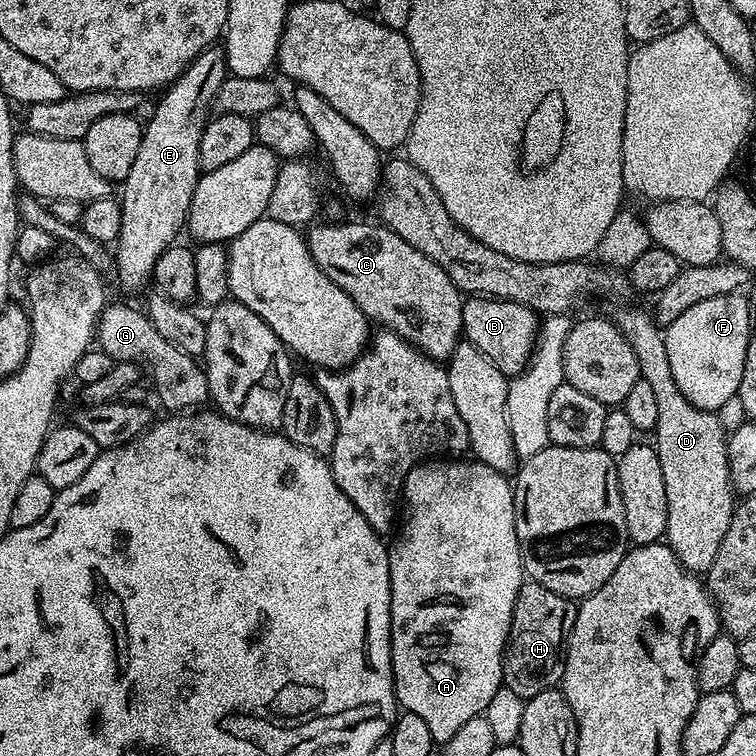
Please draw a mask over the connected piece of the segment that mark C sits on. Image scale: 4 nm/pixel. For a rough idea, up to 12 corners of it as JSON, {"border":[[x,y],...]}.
{"border":[[379,222],[307,229],[314,262],[431,360],[460,345],[465,297]]}

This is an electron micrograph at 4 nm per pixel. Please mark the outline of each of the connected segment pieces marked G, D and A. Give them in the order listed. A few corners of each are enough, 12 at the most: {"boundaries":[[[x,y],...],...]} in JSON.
{"boundaries":[[[105,303],[95,347],[144,360],[169,413],[209,403],[201,361],[163,337],[147,311]],[[614,323],[658,401],[666,543],[707,573],[734,511],[717,413],[678,390],[661,325]],[[408,472],[392,681],[437,745],[487,713],[525,583],[513,485]]]}

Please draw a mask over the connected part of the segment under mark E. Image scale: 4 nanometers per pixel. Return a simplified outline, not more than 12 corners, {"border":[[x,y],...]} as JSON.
{"border":[[208,48],[163,89],[119,197],[116,276],[152,280],[185,227],[226,75]]}

